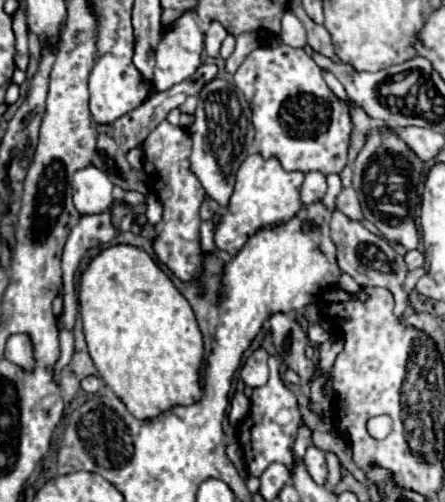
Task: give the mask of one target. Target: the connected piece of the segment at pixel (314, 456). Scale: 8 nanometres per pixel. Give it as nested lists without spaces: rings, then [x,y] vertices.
[[[309,446],[307,452],[305,452],[305,458],[303,458],[303,464],[307,466],[307,472],[311,474],[311,478],[317,484],[325,484],[327,464],[325,464],[325,452],[323,450],[319,450],[315,446]]]

